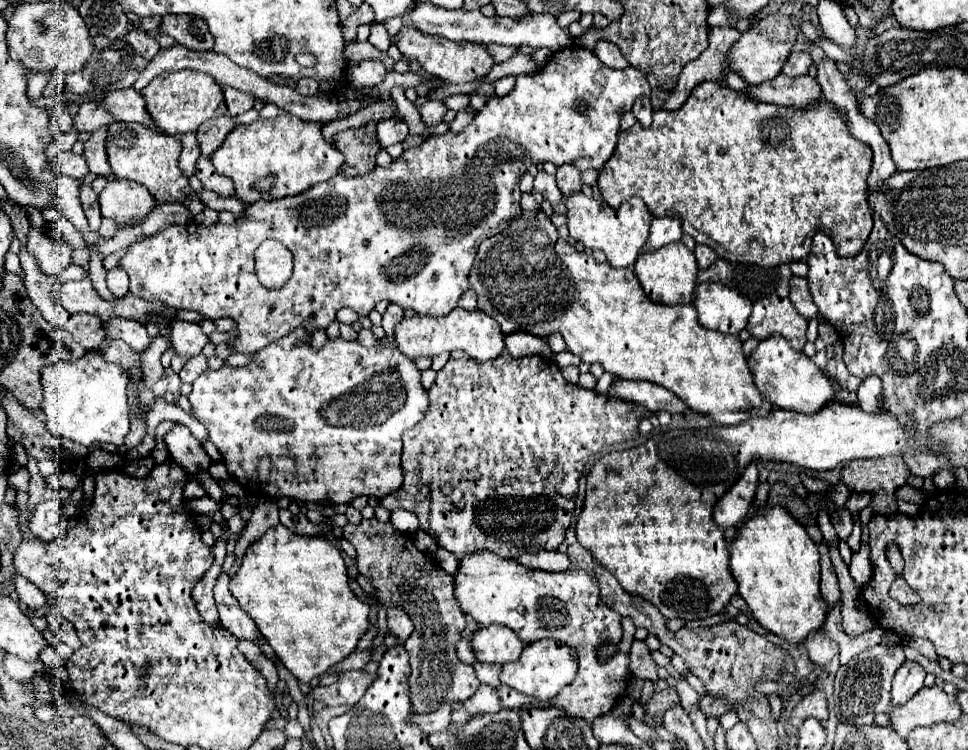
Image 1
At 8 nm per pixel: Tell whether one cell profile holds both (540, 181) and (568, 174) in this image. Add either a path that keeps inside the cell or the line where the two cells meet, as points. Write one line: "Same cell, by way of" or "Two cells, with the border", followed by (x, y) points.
Two cells, with the border (555, 175), (558, 183), (558, 188), (560, 188), (560, 190), (562, 191), (564, 198)

